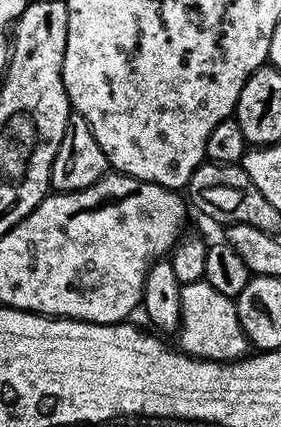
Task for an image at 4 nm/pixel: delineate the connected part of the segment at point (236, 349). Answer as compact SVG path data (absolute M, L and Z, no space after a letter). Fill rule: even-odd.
M206 282L186 283L180 288L182 309L180 310L179 346L187 354L198 359L231 361L241 358L249 350L250 344L238 321L236 304L233 299L218 293Z

